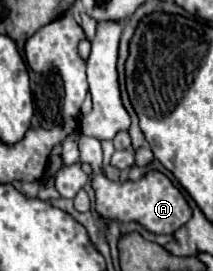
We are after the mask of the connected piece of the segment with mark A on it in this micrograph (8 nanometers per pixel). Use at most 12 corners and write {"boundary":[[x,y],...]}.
{"boundary":[[78,142],[91,164],[95,210],[105,220],[137,222],[171,234],[191,206],[159,170],[141,180],[103,176],[101,142]]}

